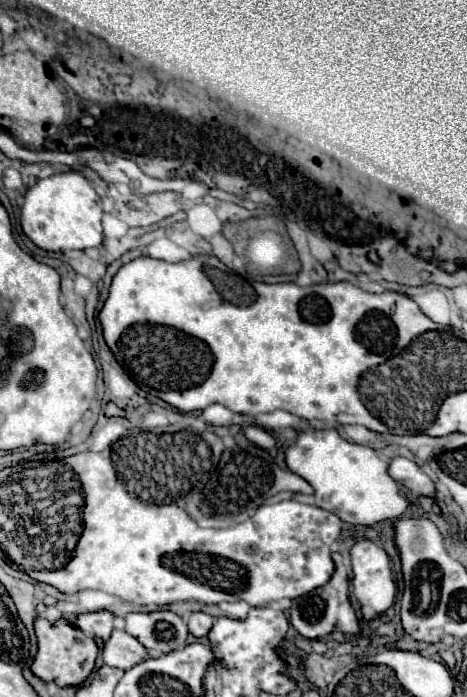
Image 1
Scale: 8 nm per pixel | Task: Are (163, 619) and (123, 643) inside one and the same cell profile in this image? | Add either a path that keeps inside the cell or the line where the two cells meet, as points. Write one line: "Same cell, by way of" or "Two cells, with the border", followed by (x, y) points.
Two cells, with the border (122, 627), (130, 636), (136, 638), (151, 655)

